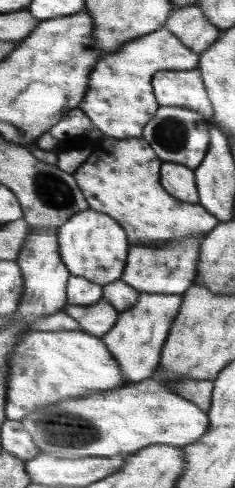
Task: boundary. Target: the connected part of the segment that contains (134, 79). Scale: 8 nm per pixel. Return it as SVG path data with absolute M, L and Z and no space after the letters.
M165 27L120 46L116 52L100 59L91 73L88 99L81 107L96 128L117 139L141 138L144 126L155 117L161 104L155 98L154 77L164 70L194 70L202 55L185 45L179 36Z

